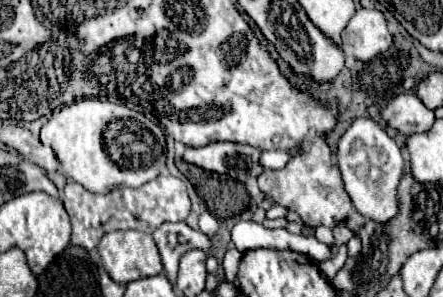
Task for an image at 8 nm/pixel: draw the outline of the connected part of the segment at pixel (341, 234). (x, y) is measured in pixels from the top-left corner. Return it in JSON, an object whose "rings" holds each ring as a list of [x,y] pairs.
{"rings":[[[339,224],[333,229],[333,235],[335,238],[335,243],[331,246],[331,252],[333,252],[335,255],[338,248],[342,244],[347,244],[348,241],[353,237],[354,232],[352,232],[346,226]]]}

